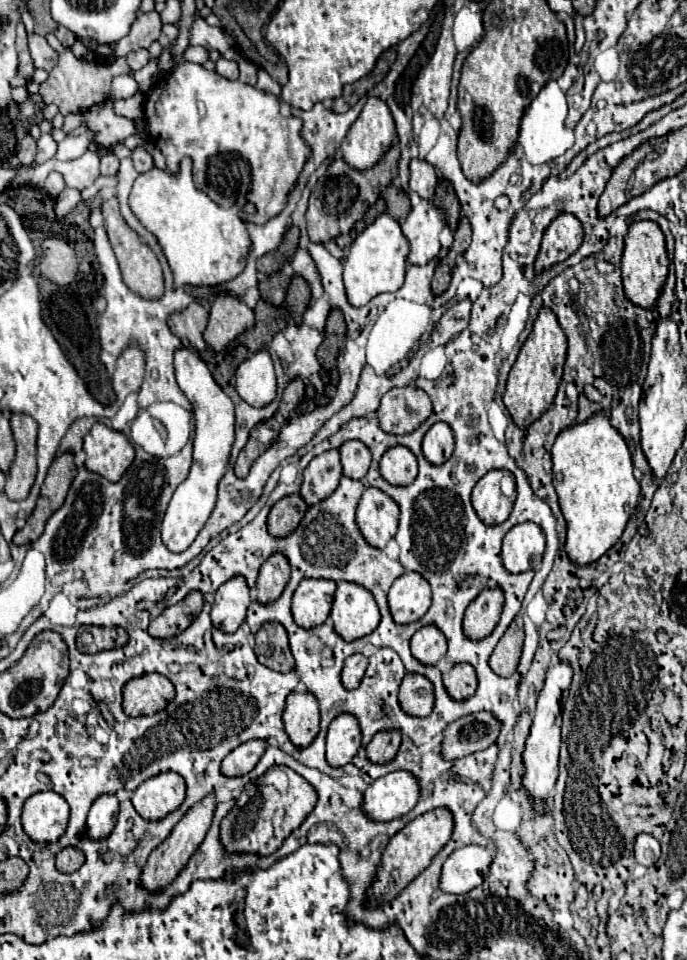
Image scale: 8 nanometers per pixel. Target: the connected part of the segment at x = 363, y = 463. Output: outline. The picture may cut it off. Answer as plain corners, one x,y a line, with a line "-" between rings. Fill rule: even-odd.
350,440
340,446
340,462
346,478
364,478
370,468
370,458
370,450
358,440

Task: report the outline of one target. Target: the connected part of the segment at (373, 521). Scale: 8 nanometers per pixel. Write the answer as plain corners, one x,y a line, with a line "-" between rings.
368,488
358,502
356,524
370,546
384,550
398,528
398,506
378,488

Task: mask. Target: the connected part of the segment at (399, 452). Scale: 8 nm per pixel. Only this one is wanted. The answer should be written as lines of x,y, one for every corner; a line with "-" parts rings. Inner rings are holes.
404,446
390,448
380,460
380,474
392,486
410,486
418,474
416,456

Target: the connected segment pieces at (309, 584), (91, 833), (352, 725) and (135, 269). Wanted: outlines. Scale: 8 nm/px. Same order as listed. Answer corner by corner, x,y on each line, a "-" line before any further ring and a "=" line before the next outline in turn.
306,578
294,592
292,598
292,616
298,626
310,630
318,624
324,624
330,616
330,606
334,598
336,582
=
110,794
100,796
88,812
88,822
86,822
88,838
90,840
106,840
110,836
110,832
114,830
116,818
118,818
116,796
110,796
=
340,714
328,726
326,762
332,768
346,766
360,748
360,726
352,714
=
110,198
104,200
102,204
102,216
104,216
104,226
108,232
108,240
112,244
112,250
118,258
120,270
122,270
122,278
126,282
126,286
130,286
130,290
134,290
134,294
146,298
146,300
158,300
164,294
164,278
162,278
162,268
158,264
158,258
154,256
154,252
140,242
140,238
126,226
124,218
118,212
118,200

